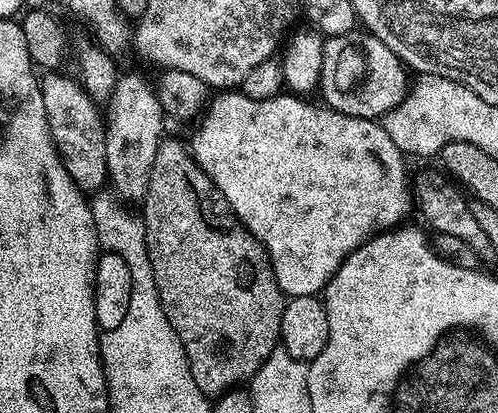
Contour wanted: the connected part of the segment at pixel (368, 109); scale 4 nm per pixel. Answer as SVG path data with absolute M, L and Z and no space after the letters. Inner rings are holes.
M354 29L345 35L330 35L325 39L319 95L325 98L322 99L324 106L331 107L334 111L360 119L380 120L405 100L411 86L411 79L405 74L407 74L405 64L398 55L391 53L391 49L387 49L387 45L383 45L383 41L379 41L364 29Z

